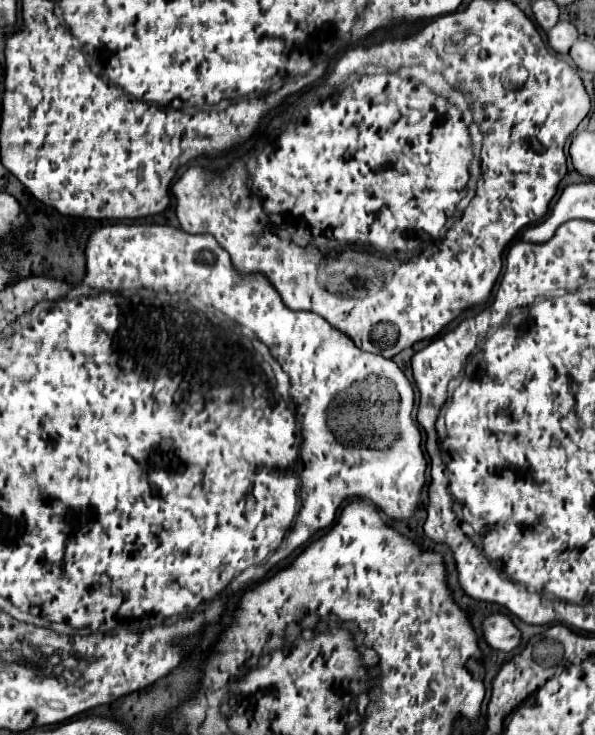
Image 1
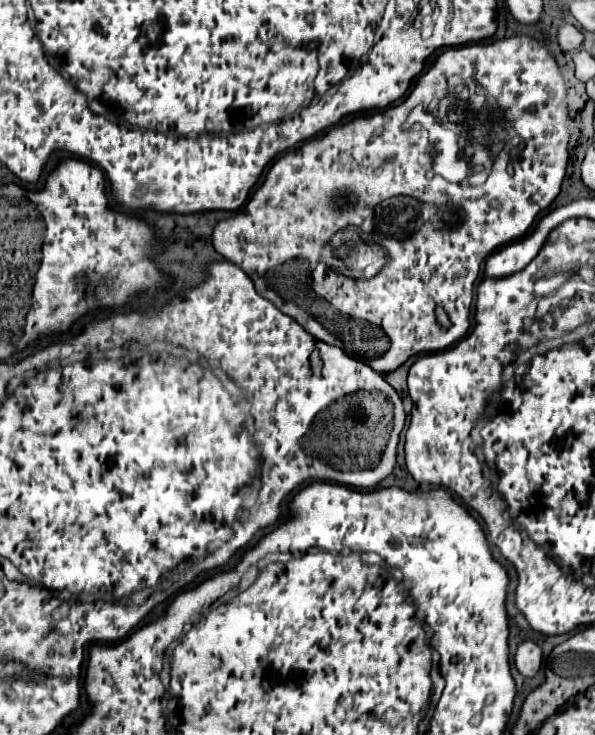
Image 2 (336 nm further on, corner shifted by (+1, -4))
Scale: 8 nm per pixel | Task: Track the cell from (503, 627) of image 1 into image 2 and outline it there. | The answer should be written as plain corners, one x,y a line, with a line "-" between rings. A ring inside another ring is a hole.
522,642
516,652
516,668
522,676
534,678
542,666
542,648
534,642

